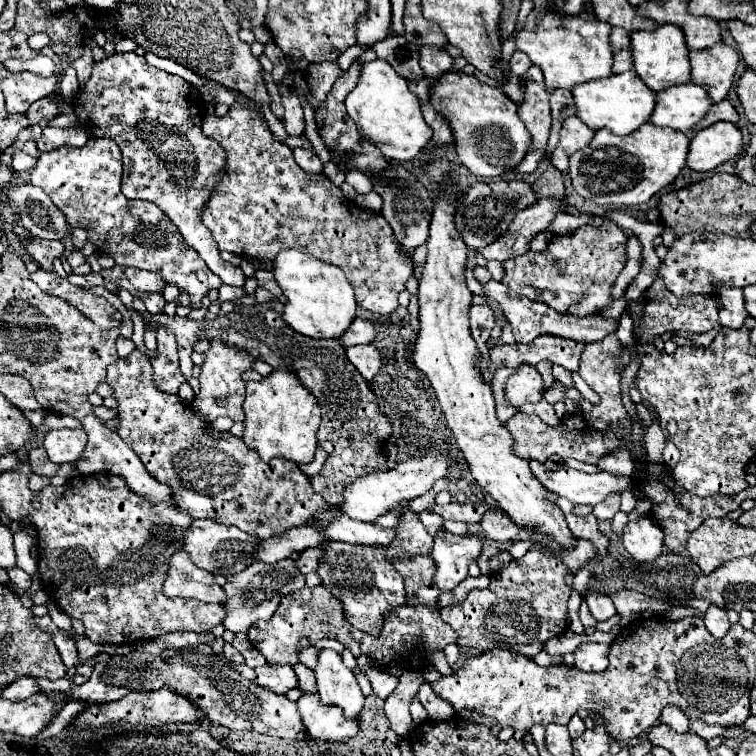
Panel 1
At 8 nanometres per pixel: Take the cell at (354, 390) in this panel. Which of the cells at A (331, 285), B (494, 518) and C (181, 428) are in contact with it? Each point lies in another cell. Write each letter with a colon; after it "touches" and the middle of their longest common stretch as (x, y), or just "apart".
A: touches (302, 333)
B: apart
C: touches (318, 493)

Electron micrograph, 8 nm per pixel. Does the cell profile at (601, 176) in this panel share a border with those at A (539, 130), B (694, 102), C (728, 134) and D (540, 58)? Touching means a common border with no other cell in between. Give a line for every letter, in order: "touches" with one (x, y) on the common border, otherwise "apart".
A: apart
B: touches (669, 127)
C: touches (688, 151)
D: apart

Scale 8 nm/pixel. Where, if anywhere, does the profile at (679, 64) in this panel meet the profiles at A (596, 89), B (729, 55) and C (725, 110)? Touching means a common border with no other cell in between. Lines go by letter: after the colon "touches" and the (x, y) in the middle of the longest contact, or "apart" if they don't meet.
A: touches (643, 81)
B: touches (690, 66)
C: apart

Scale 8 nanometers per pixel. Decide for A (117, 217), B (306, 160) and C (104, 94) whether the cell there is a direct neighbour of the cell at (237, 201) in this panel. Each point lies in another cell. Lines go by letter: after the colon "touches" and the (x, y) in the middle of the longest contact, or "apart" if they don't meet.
A: apart
B: touches (300, 167)
C: touches (215, 186)

